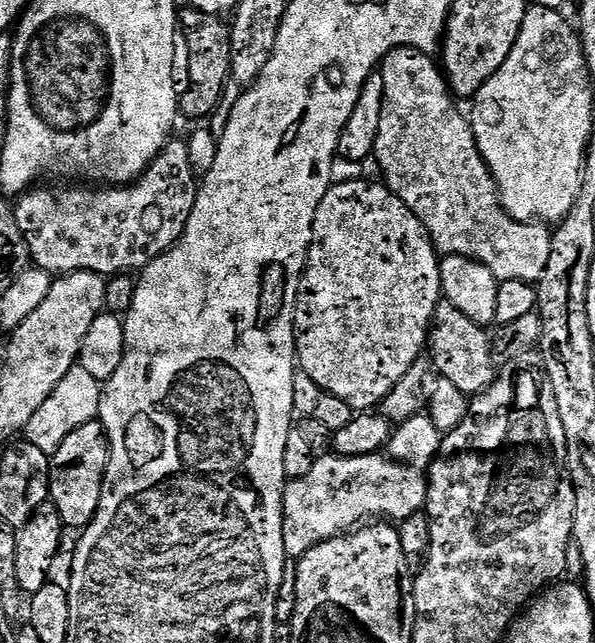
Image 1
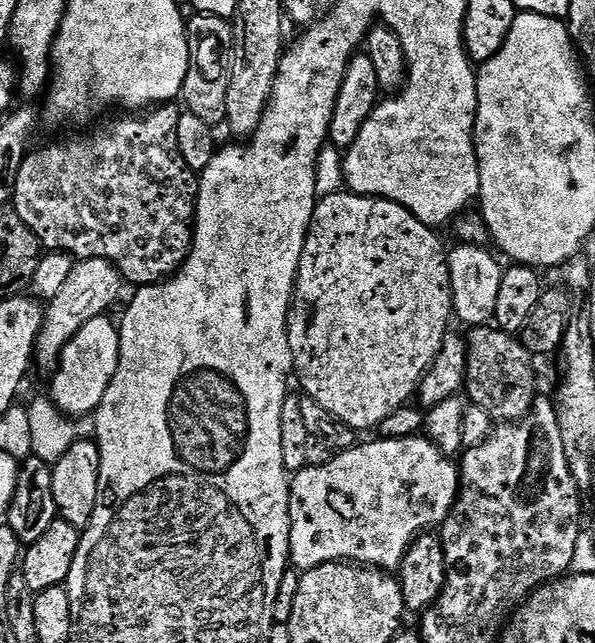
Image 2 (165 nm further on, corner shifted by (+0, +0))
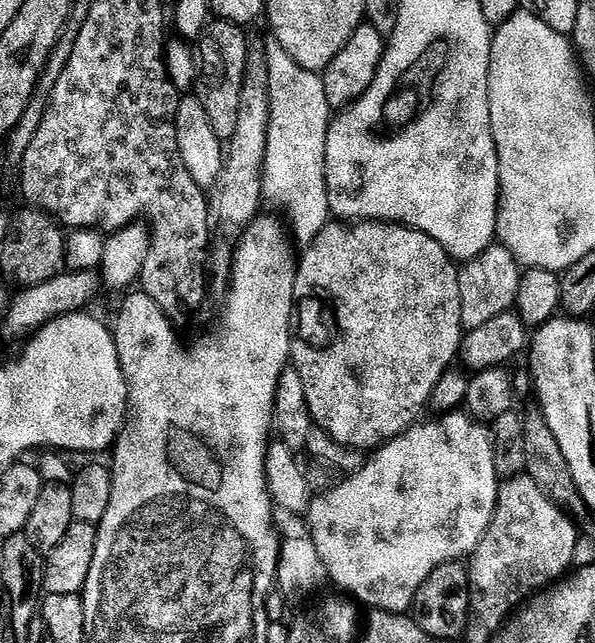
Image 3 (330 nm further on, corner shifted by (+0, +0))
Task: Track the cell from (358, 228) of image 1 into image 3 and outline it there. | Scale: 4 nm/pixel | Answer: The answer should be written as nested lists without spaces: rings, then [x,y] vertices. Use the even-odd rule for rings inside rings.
[[[361,220],[359,222],[329,222],[314,238],[312,244],[303,249],[304,261],[299,261],[296,270],[296,290],[299,299],[308,300],[304,308],[304,317],[299,317],[298,334],[292,338],[291,367],[302,374],[302,386],[306,386],[306,402],[310,406],[310,414],[317,425],[320,424],[325,433],[337,444],[353,450],[375,450],[388,443],[396,436],[407,432],[413,424],[421,419],[420,411],[428,408],[428,399],[438,385],[444,372],[453,367],[460,355],[461,344],[466,329],[462,322],[462,302],[460,301],[460,274],[457,261],[453,260],[434,238],[422,234],[416,228],[407,228],[404,224],[394,224],[383,220]]]

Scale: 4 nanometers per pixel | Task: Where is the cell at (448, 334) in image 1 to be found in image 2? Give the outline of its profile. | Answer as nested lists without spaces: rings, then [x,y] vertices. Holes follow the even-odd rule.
[[[476,326],[467,333],[467,399],[482,406],[500,422],[520,422],[536,404],[534,357],[520,338],[495,326]]]

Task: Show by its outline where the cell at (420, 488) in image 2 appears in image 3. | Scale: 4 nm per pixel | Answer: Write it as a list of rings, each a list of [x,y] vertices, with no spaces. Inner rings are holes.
[[[464,410],[452,411],[447,415],[441,415],[439,418],[432,418],[430,420],[432,421],[429,424],[417,422],[407,432],[401,434],[401,436],[396,436],[389,440],[388,443],[380,445],[379,448],[369,455],[372,457],[369,460],[367,457],[366,463],[355,469],[351,474],[348,474],[348,477],[337,488],[332,488],[329,492],[322,493],[321,496],[313,495],[306,509],[308,524],[312,527],[310,537],[314,546],[317,547],[319,557],[322,558],[327,572],[327,579],[331,583],[336,583],[338,587],[345,588],[345,590],[340,590],[347,593],[349,597],[369,604],[367,607],[372,610],[398,612],[401,614],[407,613],[412,607],[422,582],[426,582],[426,578],[430,578],[430,574],[438,566],[460,562],[465,558],[471,557],[472,552],[478,546],[478,542],[482,542],[482,538],[494,518],[502,476],[499,476],[501,473],[498,471],[496,445],[491,431]]]

